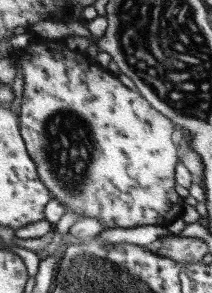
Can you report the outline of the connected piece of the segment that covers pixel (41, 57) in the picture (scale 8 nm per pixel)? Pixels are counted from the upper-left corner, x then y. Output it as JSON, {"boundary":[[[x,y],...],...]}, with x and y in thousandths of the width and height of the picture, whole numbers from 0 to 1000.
{"boundary":[[[146,119],[132,150],[80,174],[108,253],[108,304],[85,389],[90,457],[127,532],[165,563],[184,618],[231,655],[245,679],[307,703],[311,720],[349,720],[382,744],[462,747],[491,782],[533,775],[646,775],[651,768],[783,768],[854,737],[863,683],[821,652],[816,577],[840,556],[830,505],[807,485],[816,416],[764,386],[731,379],[642,307],[571,287],[552,263],[420,201],[401,177],[325,171],[302,137],[203,137]]]}

